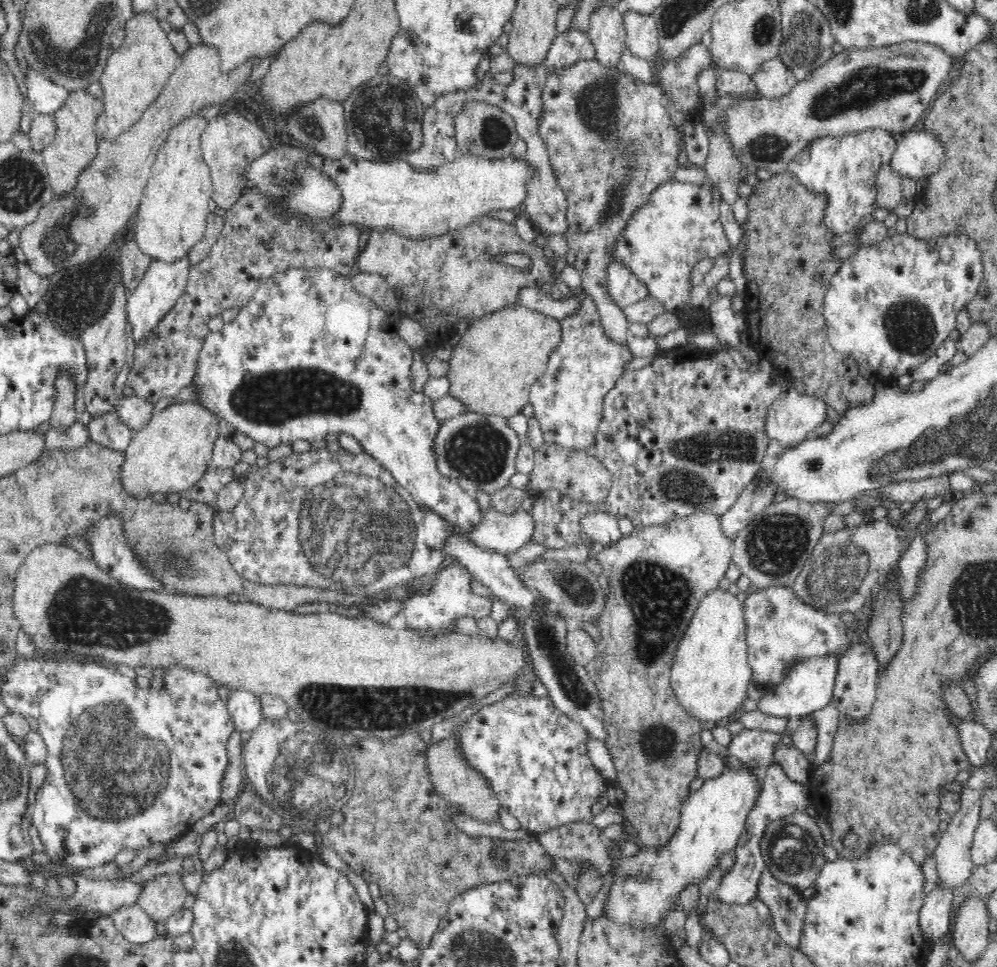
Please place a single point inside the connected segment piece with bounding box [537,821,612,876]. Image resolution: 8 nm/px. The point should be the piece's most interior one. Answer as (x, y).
(581, 841)

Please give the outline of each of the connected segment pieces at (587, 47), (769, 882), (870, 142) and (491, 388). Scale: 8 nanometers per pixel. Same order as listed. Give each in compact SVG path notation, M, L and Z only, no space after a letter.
M574 27L554 38L545 58L546 70L551 71L556 66L570 66L578 60L592 60L596 56L597 53L589 33Z
M766 868L760 875L756 899L766 904L781 942L792 950L798 948L802 936L802 920L806 903L801 894L788 884L780 883Z
M868 127L861 131L852 131L843 135L822 135L812 139L794 158L785 166L785 171L797 178L800 184L816 195L824 195L826 204L823 212L823 223L830 234L846 234L855 230L858 222L872 214L876 206L878 170L889 164L892 154L896 150L894 134L880 127Z
M520 301L474 319L466 334L453 347L446 375L450 379L450 394L460 398L467 405L468 412L499 415L505 419L516 413L521 414L522 408L529 404L530 387L546 372L550 354L558 348L560 342L560 321L546 316L542 311L526 308Z

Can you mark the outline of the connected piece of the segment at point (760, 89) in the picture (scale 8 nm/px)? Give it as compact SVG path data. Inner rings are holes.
M778 56L764 62L754 74L751 74L751 80L752 89L767 100L778 100L790 94L797 84L793 74L784 67Z

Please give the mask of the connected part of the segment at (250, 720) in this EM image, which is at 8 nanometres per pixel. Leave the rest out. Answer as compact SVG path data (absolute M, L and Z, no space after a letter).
M240 688L230 689L225 705L236 728L245 735L250 734L264 719L257 695L250 691Z

